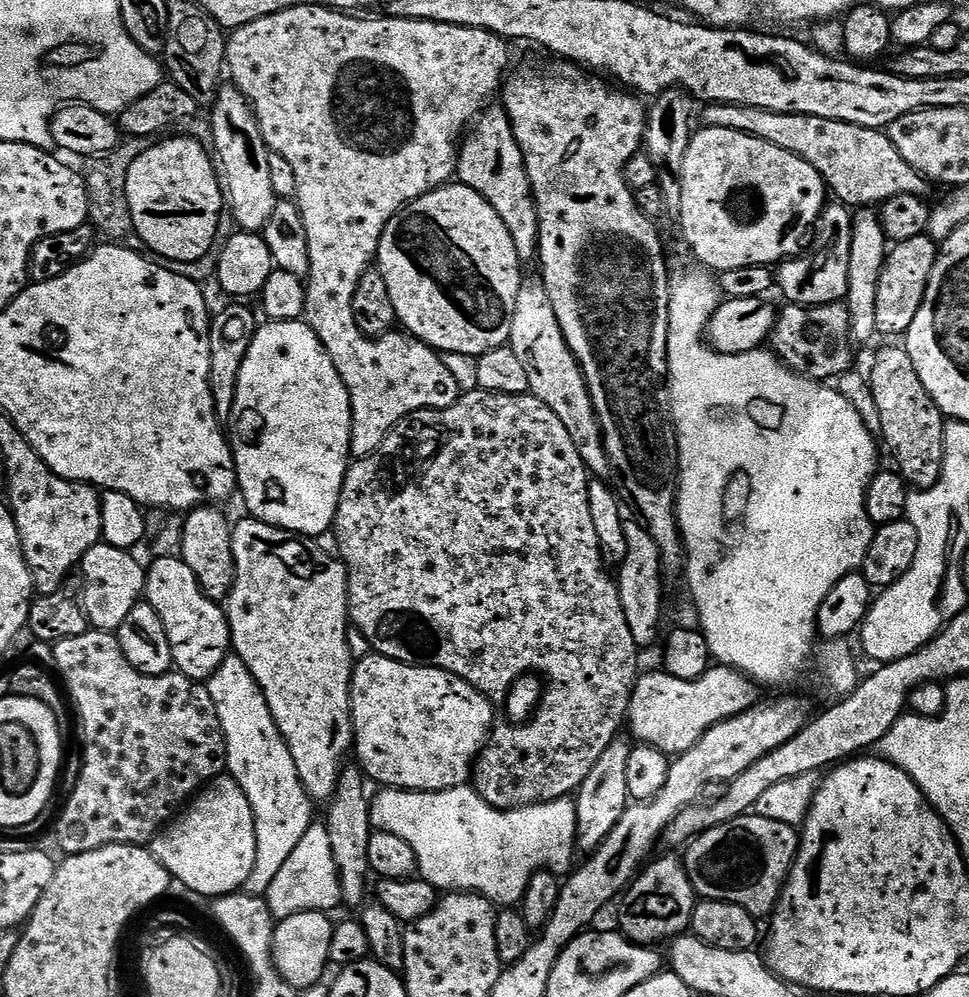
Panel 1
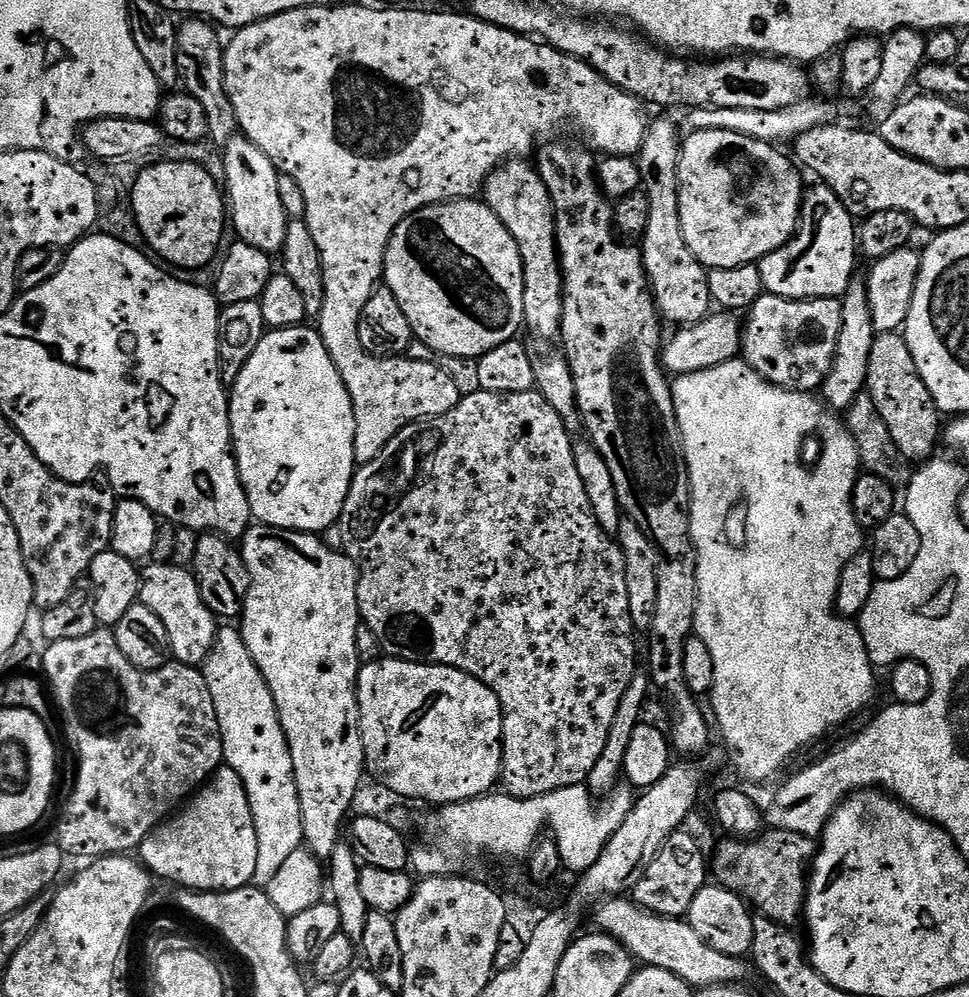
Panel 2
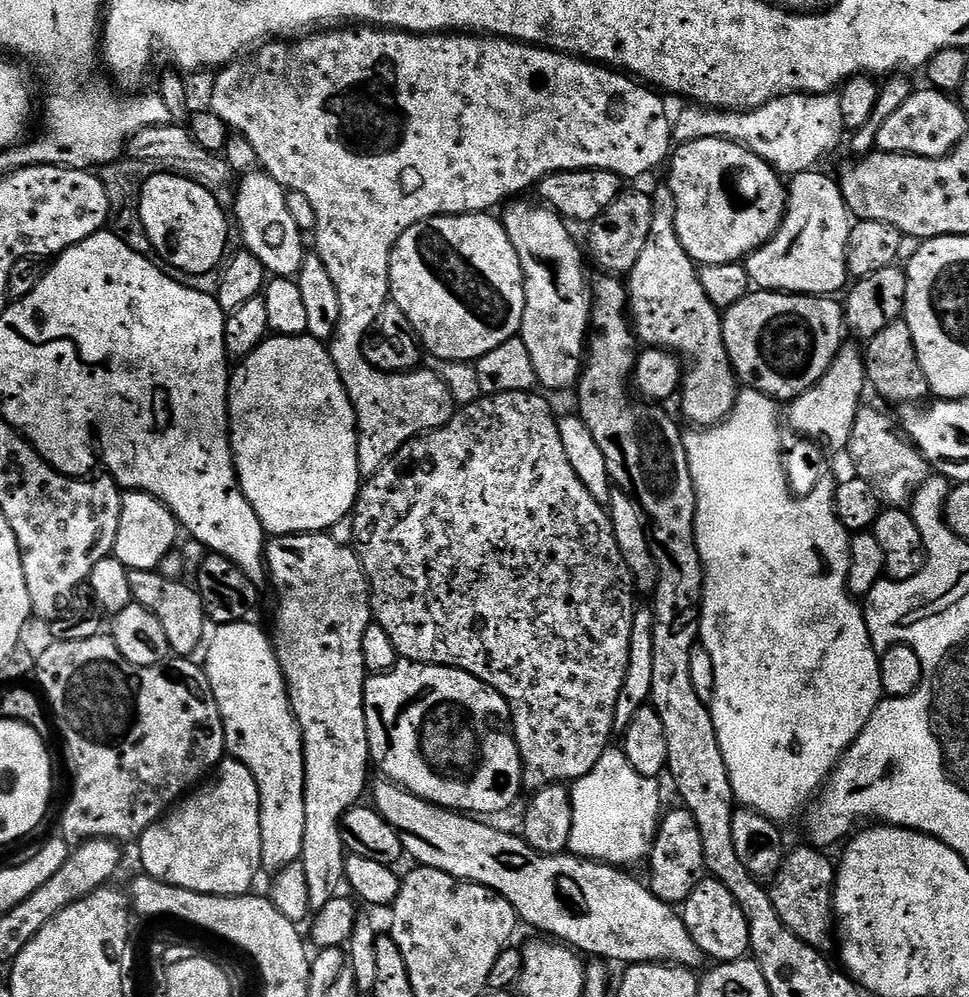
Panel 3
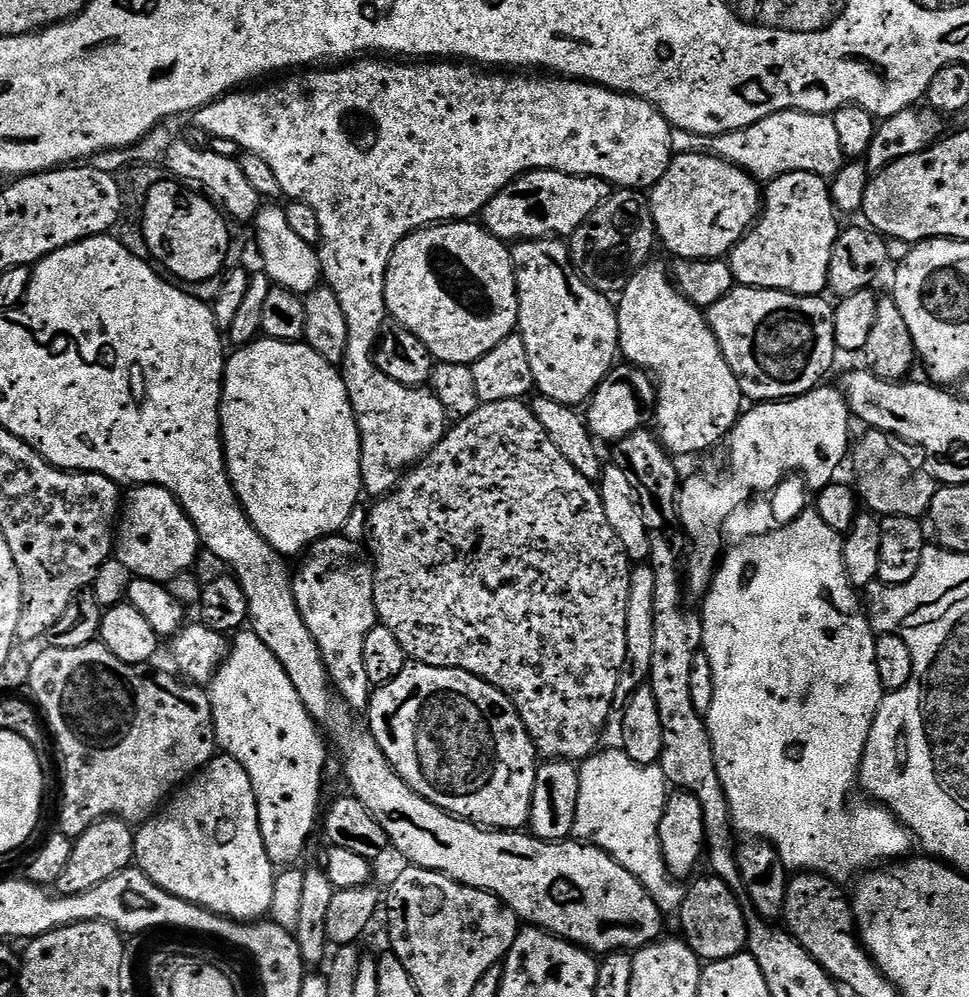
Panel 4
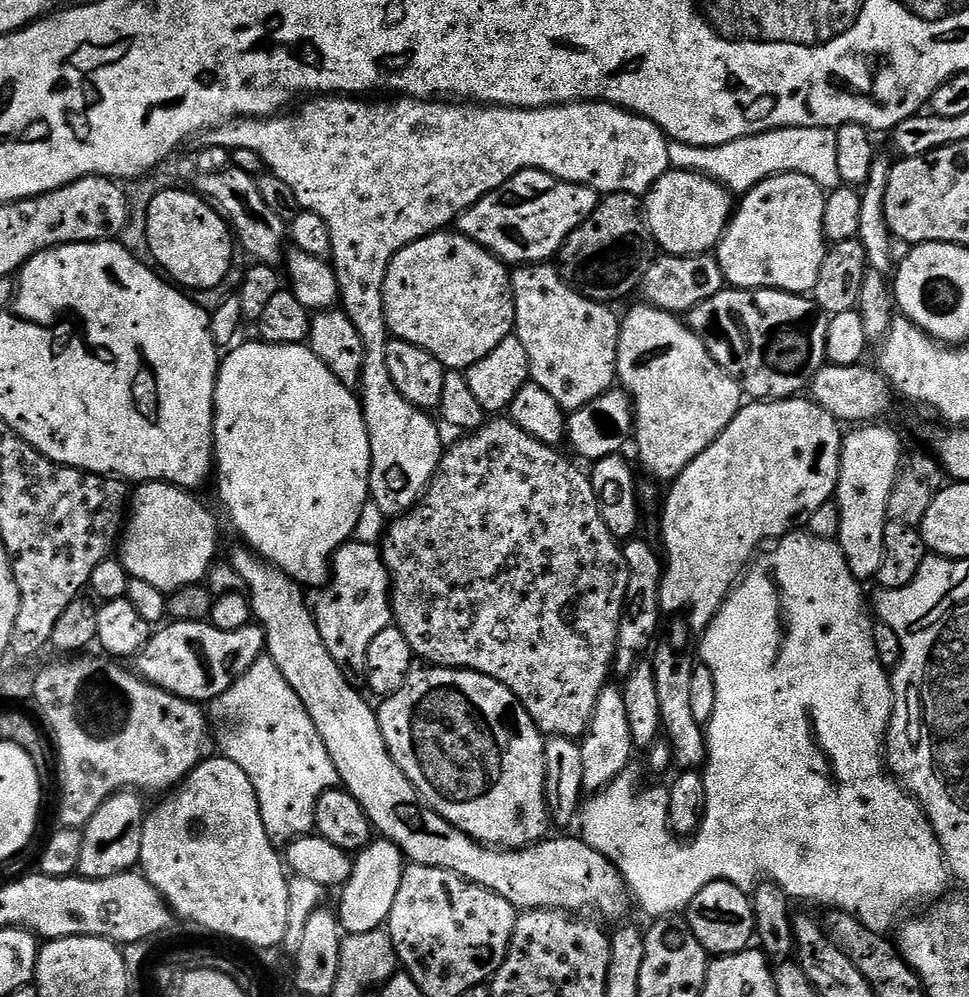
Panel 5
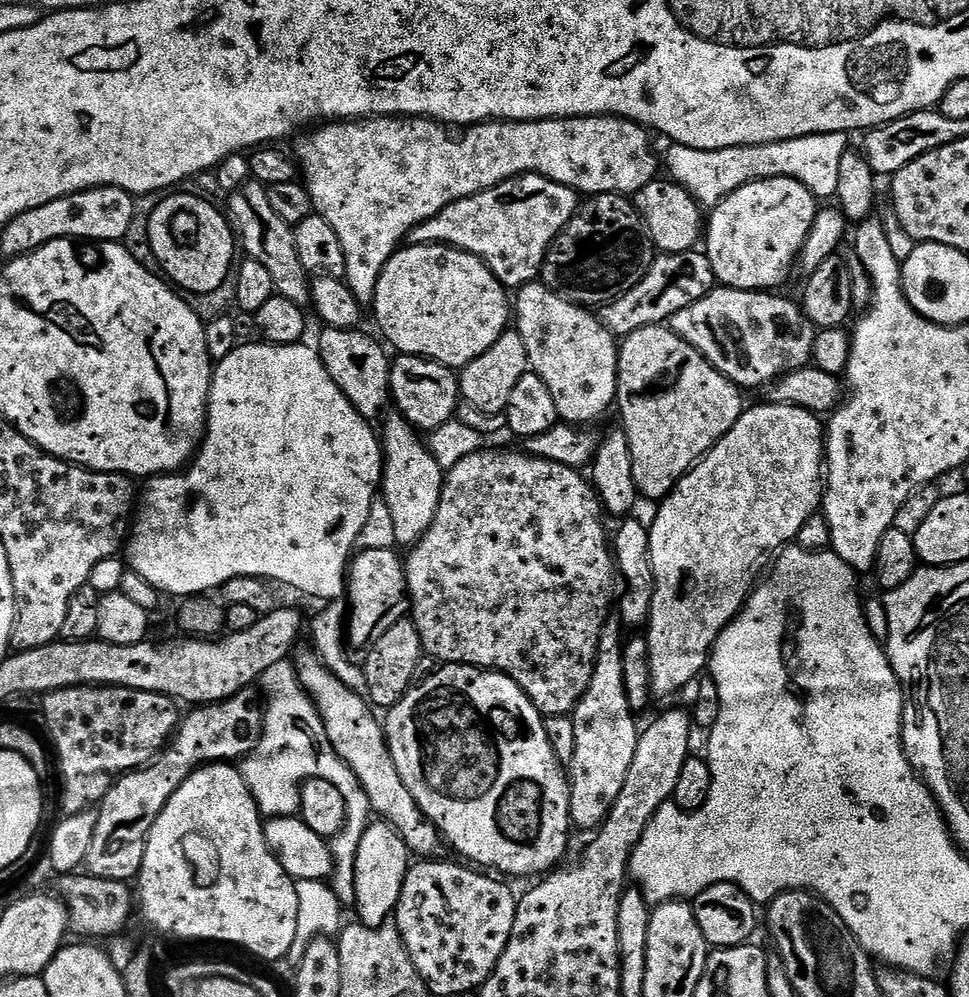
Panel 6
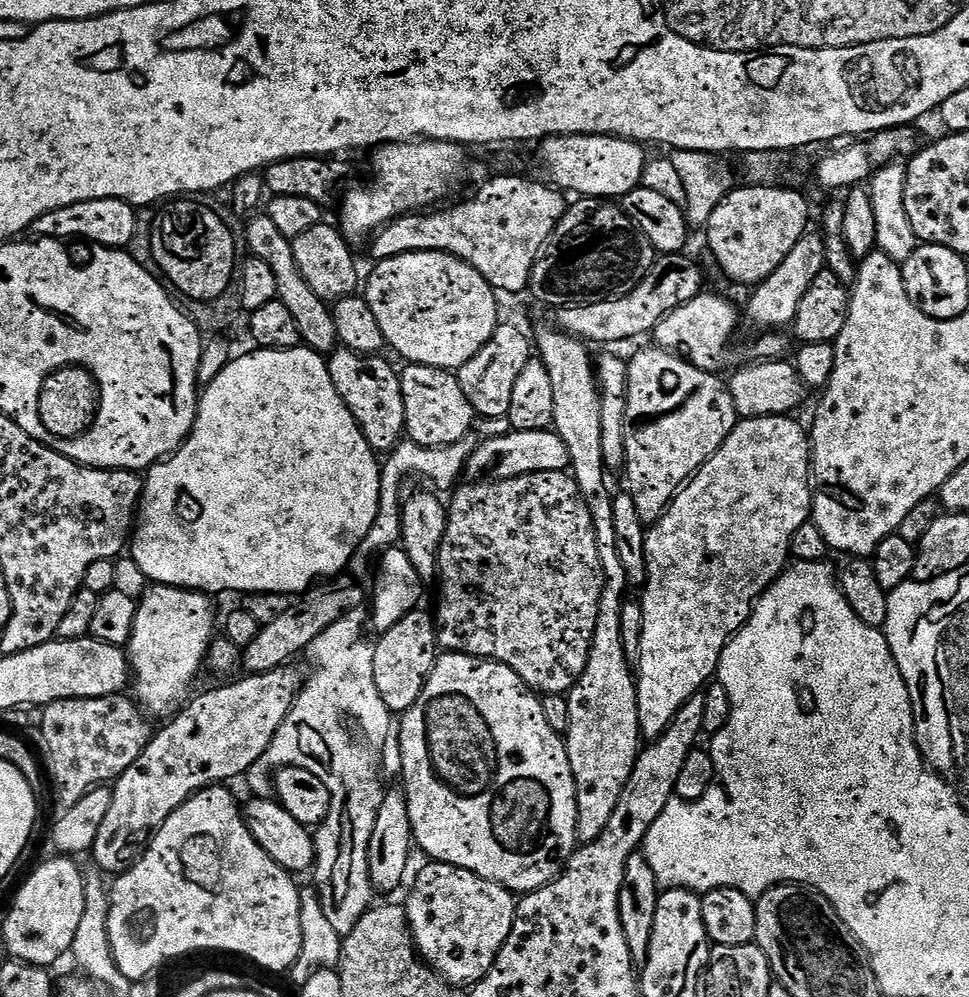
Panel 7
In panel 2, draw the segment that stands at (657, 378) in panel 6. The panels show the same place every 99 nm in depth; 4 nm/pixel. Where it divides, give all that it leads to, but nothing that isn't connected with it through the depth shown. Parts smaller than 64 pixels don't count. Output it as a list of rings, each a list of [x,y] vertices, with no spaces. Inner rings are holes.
[[[653,119],[648,125],[648,134],[644,139],[638,159],[640,173],[644,179],[642,191],[650,202],[650,219],[642,237],[642,255],[646,274],[652,283],[652,294],[656,297],[656,307],[660,309],[665,321],[673,320],[676,326],[697,324],[713,311],[714,305],[710,286],[709,269],[686,246],[682,234],[680,217],[680,145],[681,133],[676,133],[676,124],[672,120]]]

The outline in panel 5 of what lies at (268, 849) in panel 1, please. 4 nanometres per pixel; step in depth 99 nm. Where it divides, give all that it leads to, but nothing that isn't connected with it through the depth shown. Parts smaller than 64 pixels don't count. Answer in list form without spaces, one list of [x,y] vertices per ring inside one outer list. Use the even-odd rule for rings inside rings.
[[[267,658],[256,660],[246,674],[237,676],[230,690],[211,701],[210,708],[224,723],[224,733],[218,736],[219,751],[242,766],[252,779],[268,836],[276,842],[290,842],[300,835],[307,835],[315,823],[318,798],[326,789],[339,785],[340,775],[334,762],[330,762],[330,754],[326,754],[326,746],[322,746],[318,730],[314,730],[314,722],[310,722],[310,714],[306,714],[306,706],[302,706],[302,698],[298,698],[290,682],[282,678],[282,670]]]

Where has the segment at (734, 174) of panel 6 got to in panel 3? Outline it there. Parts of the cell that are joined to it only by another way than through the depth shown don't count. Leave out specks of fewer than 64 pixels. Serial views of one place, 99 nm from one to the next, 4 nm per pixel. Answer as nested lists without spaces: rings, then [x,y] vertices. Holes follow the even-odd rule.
[[[797,94],[795,96],[780,96],[777,100],[766,102],[757,108],[750,108],[738,112],[727,110],[713,110],[703,106],[684,106],[680,113],[675,113],[672,120],[672,139],[673,141],[685,144],[694,142],[698,138],[722,138],[732,140],[735,144],[748,148],[758,158],[762,158],[771,168],[791,178],[800,172],[811,172],[817,167],[816,164],[827,152],[832,152],[836,148],[836,143],[840,139],[845,139],[846,129],[842,122],[842,106],[840,105],[839,95],[821,94],[810,96],[807,94]]]

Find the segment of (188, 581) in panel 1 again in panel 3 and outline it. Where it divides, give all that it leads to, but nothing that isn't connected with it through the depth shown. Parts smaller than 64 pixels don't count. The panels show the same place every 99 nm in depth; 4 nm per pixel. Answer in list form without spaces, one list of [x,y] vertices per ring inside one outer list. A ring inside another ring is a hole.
[[[131,570],[128,577],[133,601],[150,610],[150,614],[154,614],[158,622],[162,622],[162,630],[166,633],[169,649],[180,658],[191,657],[193,655],[191,652],[199,653],[206,640],[206,628],[204,632],[206,617],[204,603],[195,587],[191,583],[186,584],[183,579],[164,578],[157,571]]]

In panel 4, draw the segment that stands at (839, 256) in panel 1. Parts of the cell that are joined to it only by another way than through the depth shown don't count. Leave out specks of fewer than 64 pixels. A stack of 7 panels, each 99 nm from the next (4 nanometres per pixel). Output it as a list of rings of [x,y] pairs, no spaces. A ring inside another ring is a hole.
[[[791,172],[771,181],[762,192],[762,211],[755,224],[732,247],[730,263],[736,284],[745,288],[773,288],[779,292],[792,292],[796,296],[818,296],[828,287],[830,254],[834,254],[834,242],[840,237],[836,204],[832,200],[829,181],[823,176]]]

